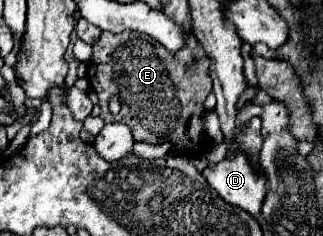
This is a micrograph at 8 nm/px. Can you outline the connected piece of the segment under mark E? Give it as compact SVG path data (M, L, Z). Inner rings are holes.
M103 32L101 40L93 44L89 84L99 96L101 118L107 124L127 124L137 142L169 142L173 152L185 152L189 156L199 156L209 150L203 124L203 102L211 92L209 56L205 56L205 50L195 36L187 40L183 50L169 52L165 46L139 32ZM111 96L119 96L123 104L117 116L107 110Z

